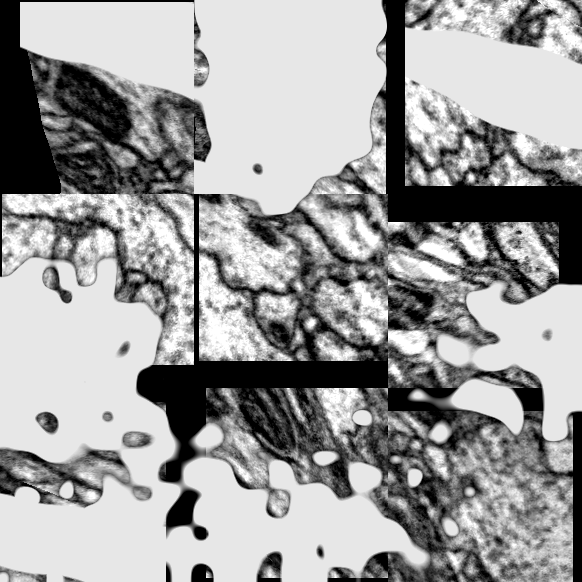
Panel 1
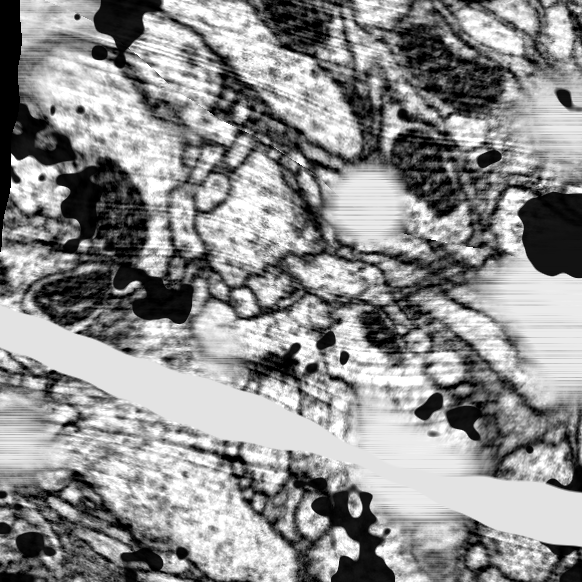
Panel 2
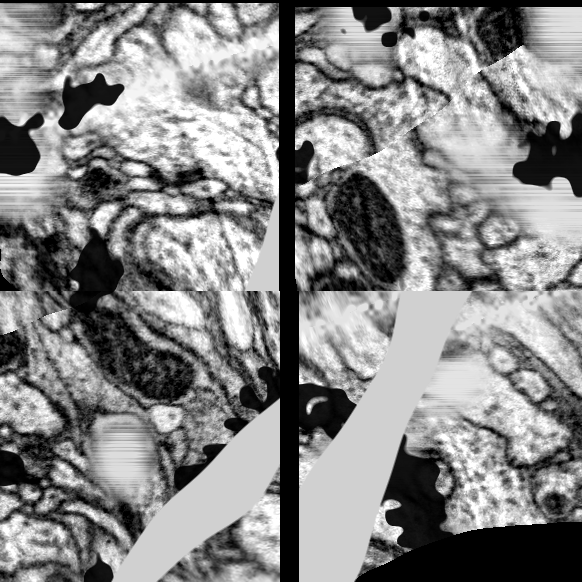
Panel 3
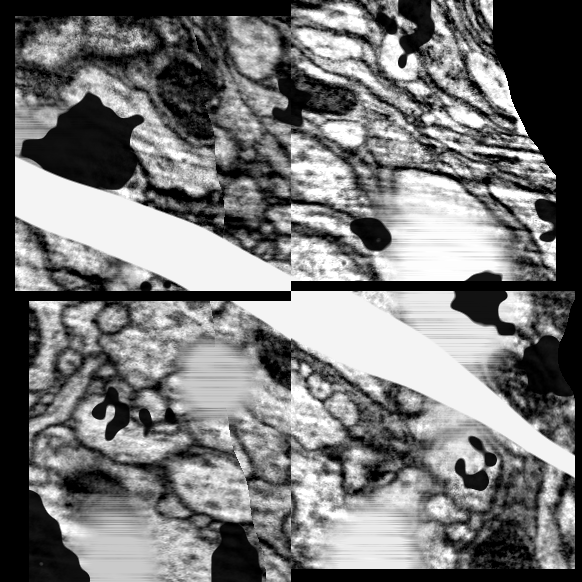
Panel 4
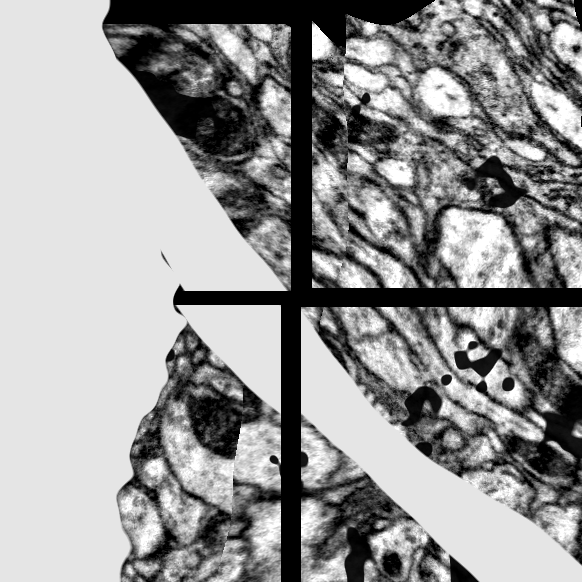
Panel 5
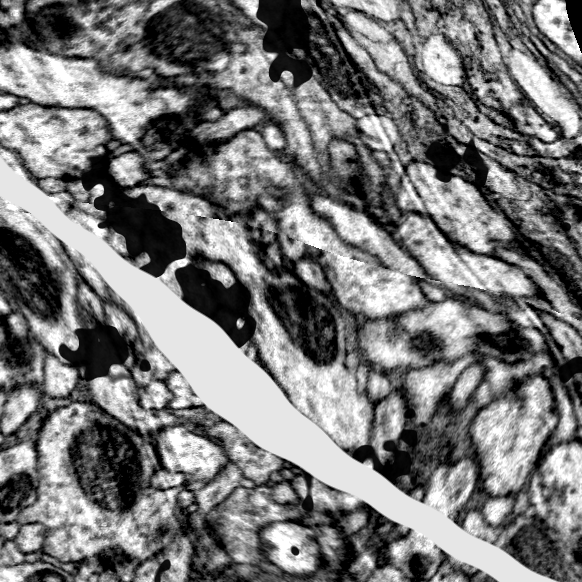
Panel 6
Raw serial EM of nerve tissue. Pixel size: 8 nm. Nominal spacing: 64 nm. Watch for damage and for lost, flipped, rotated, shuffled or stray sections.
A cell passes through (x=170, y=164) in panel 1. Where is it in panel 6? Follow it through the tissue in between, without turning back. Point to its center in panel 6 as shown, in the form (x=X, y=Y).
(x=90, y=301)

